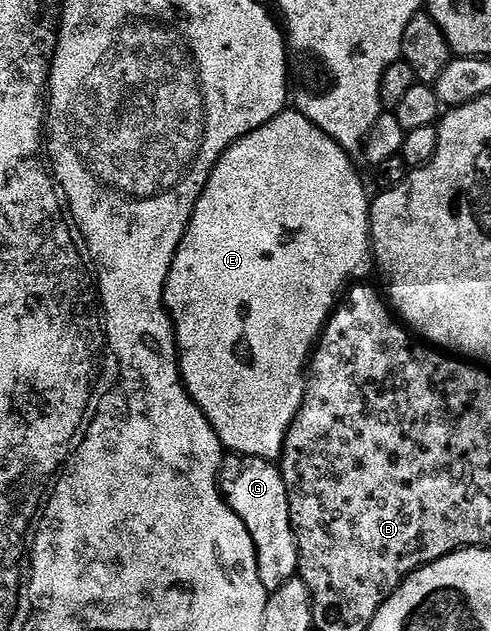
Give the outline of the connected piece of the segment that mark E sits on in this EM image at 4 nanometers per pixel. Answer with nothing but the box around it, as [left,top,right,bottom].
[165,108,371,460]

